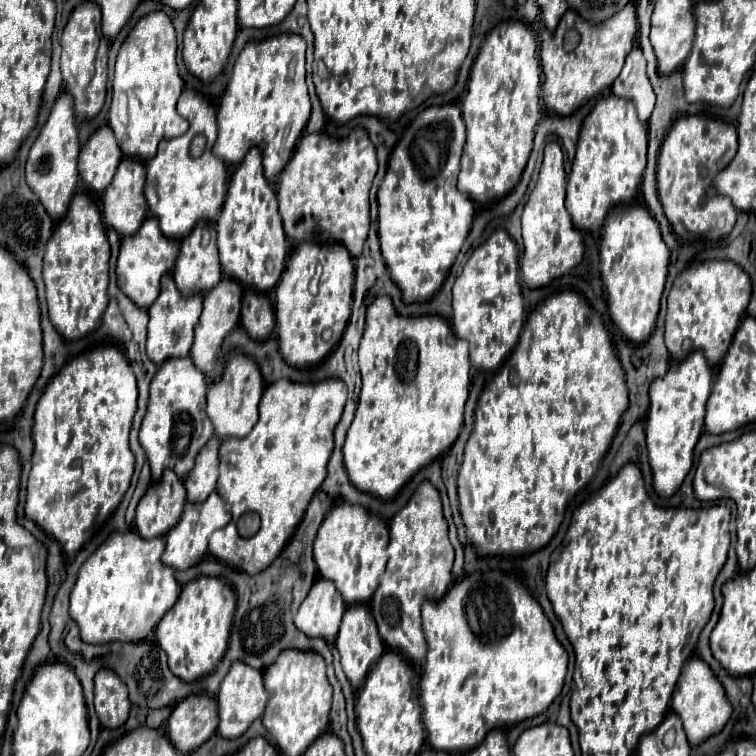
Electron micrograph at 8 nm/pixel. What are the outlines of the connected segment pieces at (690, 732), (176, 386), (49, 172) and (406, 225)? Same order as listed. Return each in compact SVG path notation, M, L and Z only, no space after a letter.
M691 656L685 662L681 682L677 684L677 690L673 692L671 708L677 714L681 714L685 734L693 746L697 746L705 738L717 734L717 730L721 730L725 726L725 722L729 720L729 714L731 714L731 706L729 706L729 700L725 698L725 690L723 690L721 682L717 682L711 666L707 662L703 662L703 658L699 658L699 656Z
M189 356L165 360L151 380L149 406L139 430L139 440L155 482L161 478L163 470L173 470L179 478L185 478L193 468L197 452L209 438L213 438L213 426L205 414L205 390L207 378L195 368Z
M61 90L57 100L51 106L47 122L43 124L37 140L33 142L27 158L27 184L39 196L39 202L49 210L49 216L57 222L61 214L65 214L71 196L75 192L79 174L77 174L77 158L79 158L79 132L75 124L73 98L69 92Z
M457 104L429 106L425 108L405 130L403 138L395 146L389 158L389 168L377 194L379 202L379 242L381 254L385 258L387 270L393 274L393 282L403 292L405 302L423 302L429 300L443 284L449 274L451 264L455 262L475 216L475 204L469 194L461 194L457 188L459 160L465 144L465 124L461 118L461 108Z

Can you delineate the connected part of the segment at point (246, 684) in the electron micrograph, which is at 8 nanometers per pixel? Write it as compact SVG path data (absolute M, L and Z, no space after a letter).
M237 660L233 662L229 674L225 676L221 690L217 694L217 702L219 702L219 728L217 732L223 738L237 738L241 736L255 718L259 718L265 710L265 702L267 702L267 694L263 688L263 672L261 670L253 670L251 666L245 666L245 662Z

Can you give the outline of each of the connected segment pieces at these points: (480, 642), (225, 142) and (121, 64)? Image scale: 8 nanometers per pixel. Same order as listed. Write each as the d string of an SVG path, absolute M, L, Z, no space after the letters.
M489 570L477 582L463 578L441 600L427 600L421 618L427 640L421 706L435 750L471 750L489 730L541 714L561 694L567 652L539 602L515 576Z
M279 34L259 42L247 42L233 66L233 74L229 78L227 90L217 108L217 139L213 146L213 154L227 164L237 164L247 154L251 146L261 146L263 168L269 182L275 182L277 174L285 168L291 158L291 150L295 148L301 132L311 114L311 102L305 86L305 50L307 42L299 34Z
M149 12L147 16L139 18L121 44L113 74L109 126L115 132L123 154L127 156L149 160L157 152L161 138L181 136L189 130L189 122L185 122L175 110L177 98L183 90L175 52L175 28L169 16L163 12Z

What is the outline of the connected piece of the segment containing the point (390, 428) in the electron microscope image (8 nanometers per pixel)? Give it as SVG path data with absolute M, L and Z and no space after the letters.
M381 296L377 298L365 316L365 332L359 344L359 366L361 366L361 378L363 378L363 386L361 386L361 396L357 402L357 414L353 424L347 430L347 438L343 444L343 460L345 460L345 470L349 474L349 480L355 488L363 490L363 492L371 492L379 498L393 498L399 488L415 474L419 472L423 466L431 464L433 460L437 460L439 456L443 456L451 444L455 442L455 438L459 436L461 424L463 424L463 406L469 394L469 384L471 384L471 364L469 364L469 350L465 346L465 340L459 340L457 334L451 330L451 326L437 314L423 314L423 316L399 316L393 300L389 296Z

